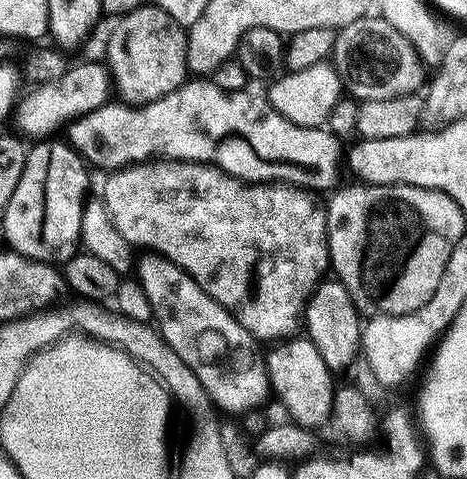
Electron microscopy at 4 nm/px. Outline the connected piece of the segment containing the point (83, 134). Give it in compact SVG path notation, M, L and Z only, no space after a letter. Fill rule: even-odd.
M189 80L184 85L178 87L177 90L159 98L151 103L143 103L141 105L126 105L126 104L106 104L87 112L81 117L75 117L68 123L67 141L86 163L97 166L102 166L105 172L120 170L126 166L135 166L150 160L176 160L179 162L204 162L207 166L216 166L223 174L229 174L232 178L240 179L246 184L284 184L287 186L295 186L306 192L314 192L313 190L329 190L334 189L335 176L337 174L337 156L342 155L343 150L340 150L342 143L339 141L336 134L330 134L328 129L320 126L303 127L299 124L292 123L291 120L285 119L280 112L276 111L269 102L268 97L257 94L249 94L248 89L240 90L239 92L223 92L223 88L219 88L212 80Z

